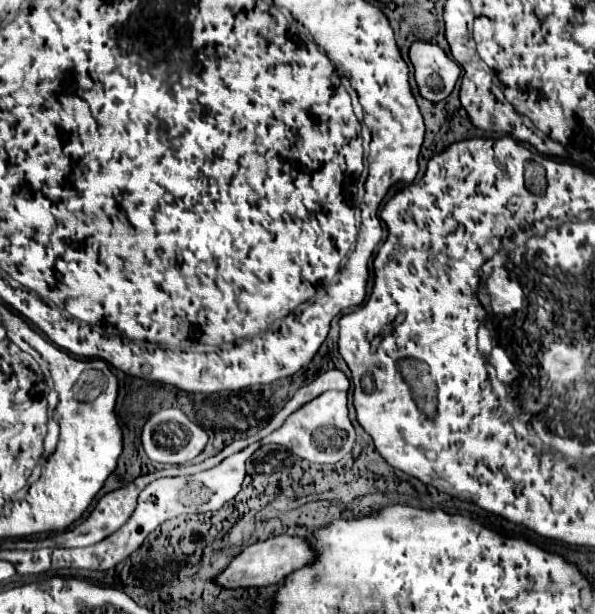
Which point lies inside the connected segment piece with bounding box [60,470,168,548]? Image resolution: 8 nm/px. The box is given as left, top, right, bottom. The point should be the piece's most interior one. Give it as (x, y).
(114, 508)

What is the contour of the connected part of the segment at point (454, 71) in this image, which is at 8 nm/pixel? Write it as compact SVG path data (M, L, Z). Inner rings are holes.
M414 42L408 56L414 66L420 96L430 102L448 98L460 76L460 66L434 42Z

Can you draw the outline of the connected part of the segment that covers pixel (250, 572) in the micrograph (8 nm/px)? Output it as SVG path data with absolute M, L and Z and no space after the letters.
M274 536L264 542L256 542L248 548L244 548L238 556L230 560L226 570L222 570L216 578L214 584L222 588L252 588L252 586L272 586L280 584L292 570L312 562L314 550L306 544L304 538L292 538L292 536Z

